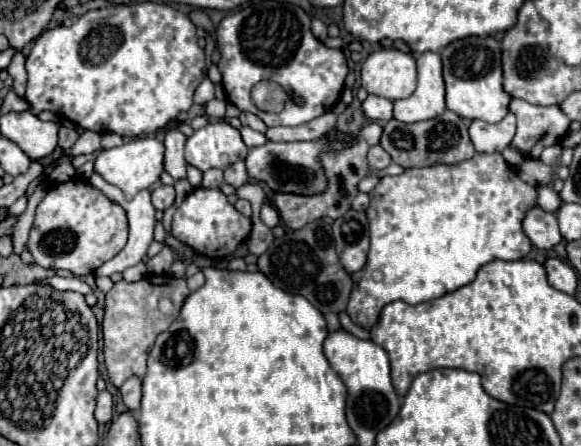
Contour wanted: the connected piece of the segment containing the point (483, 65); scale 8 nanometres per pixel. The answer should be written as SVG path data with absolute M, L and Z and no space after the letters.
M469 36L455 40L441 50L443 80L447 88L447 108L469 120L485 120L489 124L501 122L509 112L511 94L503 88L503 66L501 66L501 42L493 36Z

